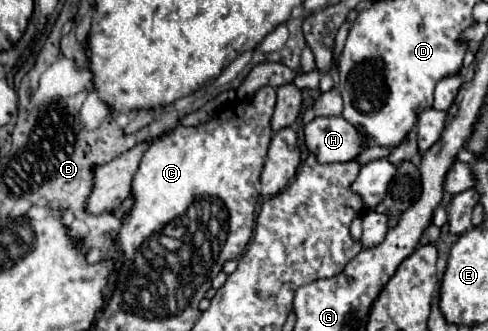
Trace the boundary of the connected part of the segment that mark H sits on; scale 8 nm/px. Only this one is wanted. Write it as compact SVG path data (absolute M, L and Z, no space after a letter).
M317 117L305 127L305 143L321 163L345 163L365 149L361 133L343 117Z

